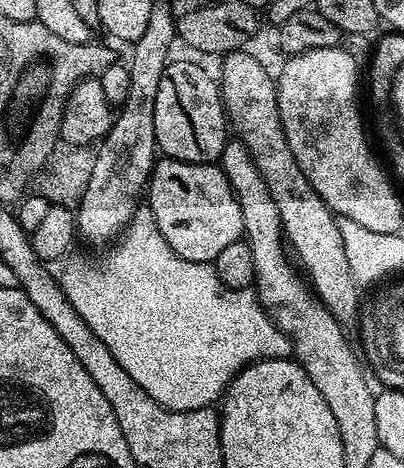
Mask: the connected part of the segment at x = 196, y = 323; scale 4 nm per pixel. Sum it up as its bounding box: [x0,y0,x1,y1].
[60,207,293,413]

